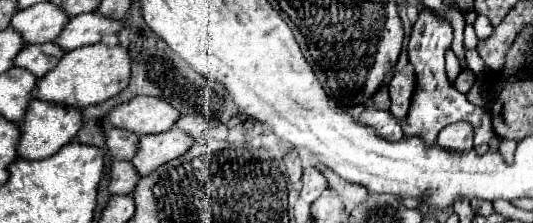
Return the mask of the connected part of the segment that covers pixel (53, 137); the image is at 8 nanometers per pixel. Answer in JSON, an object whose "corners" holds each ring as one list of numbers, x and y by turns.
{"corners":[[32,100,26,116,22,122,18,122,18,130,20,130,20,138,16,144,16,154,20,160,40,160,40,158,48,158,54,152,58,152,64,144,72,142,72,138,76,136,76,132,82,126,82,116,80,110,70,108,70,106,56,106,56,104,48,104,48,102,40,102,40,100]]}

